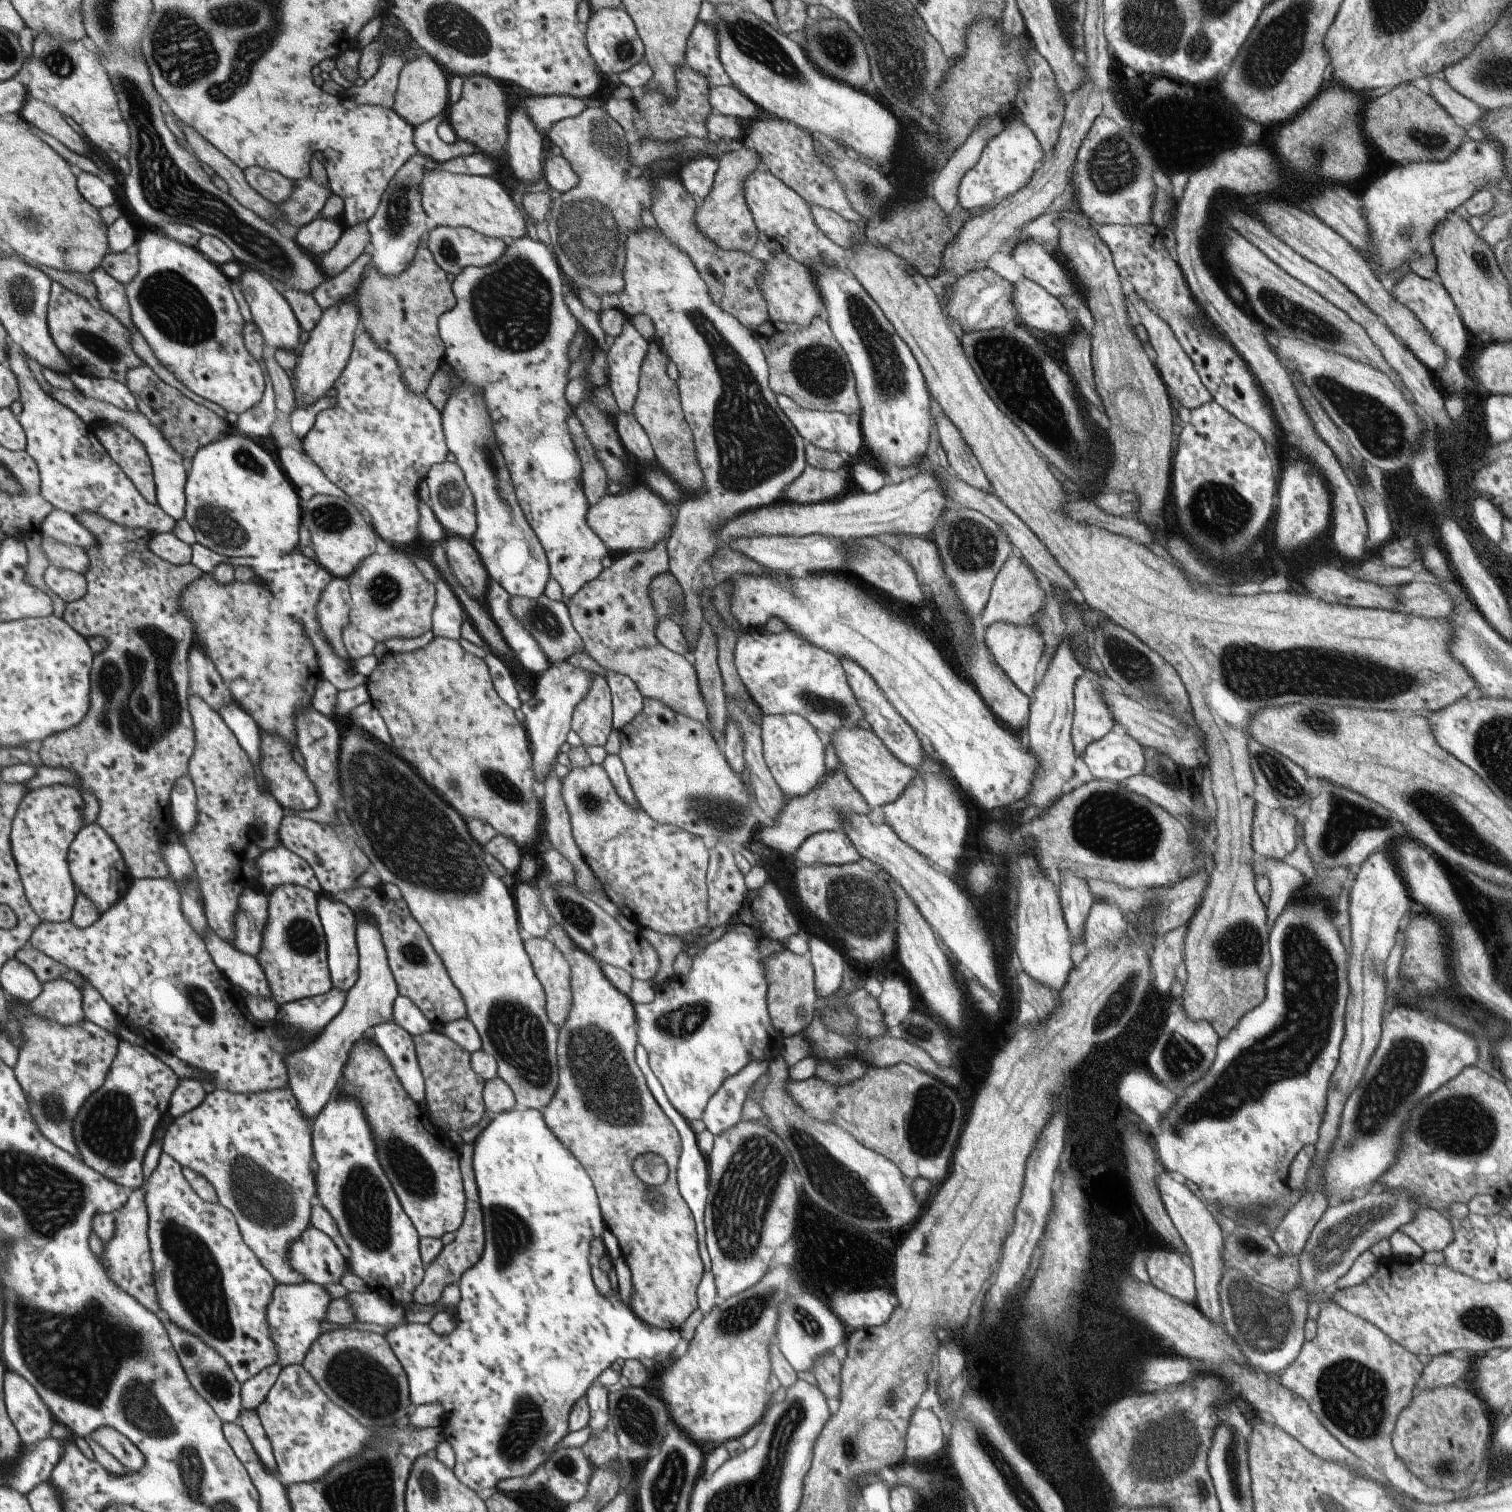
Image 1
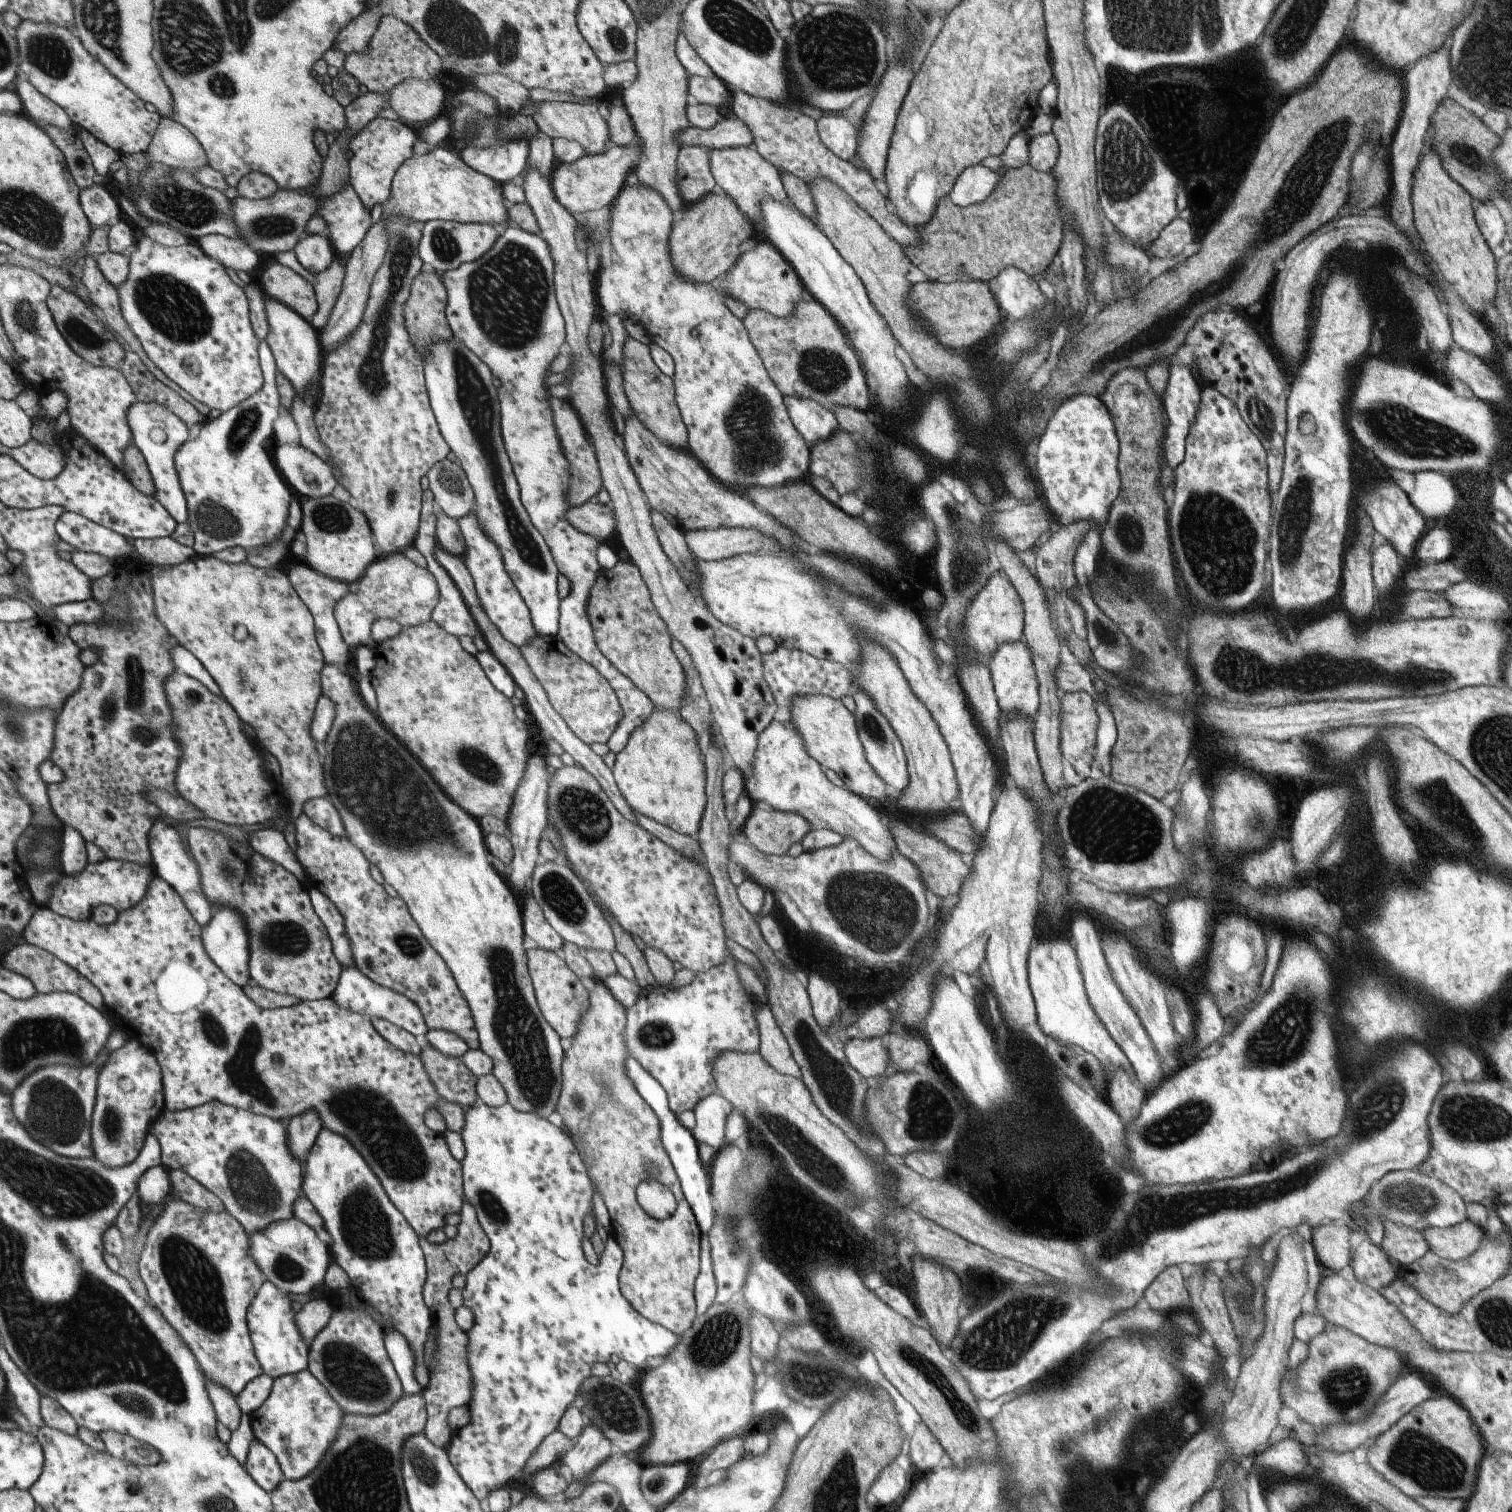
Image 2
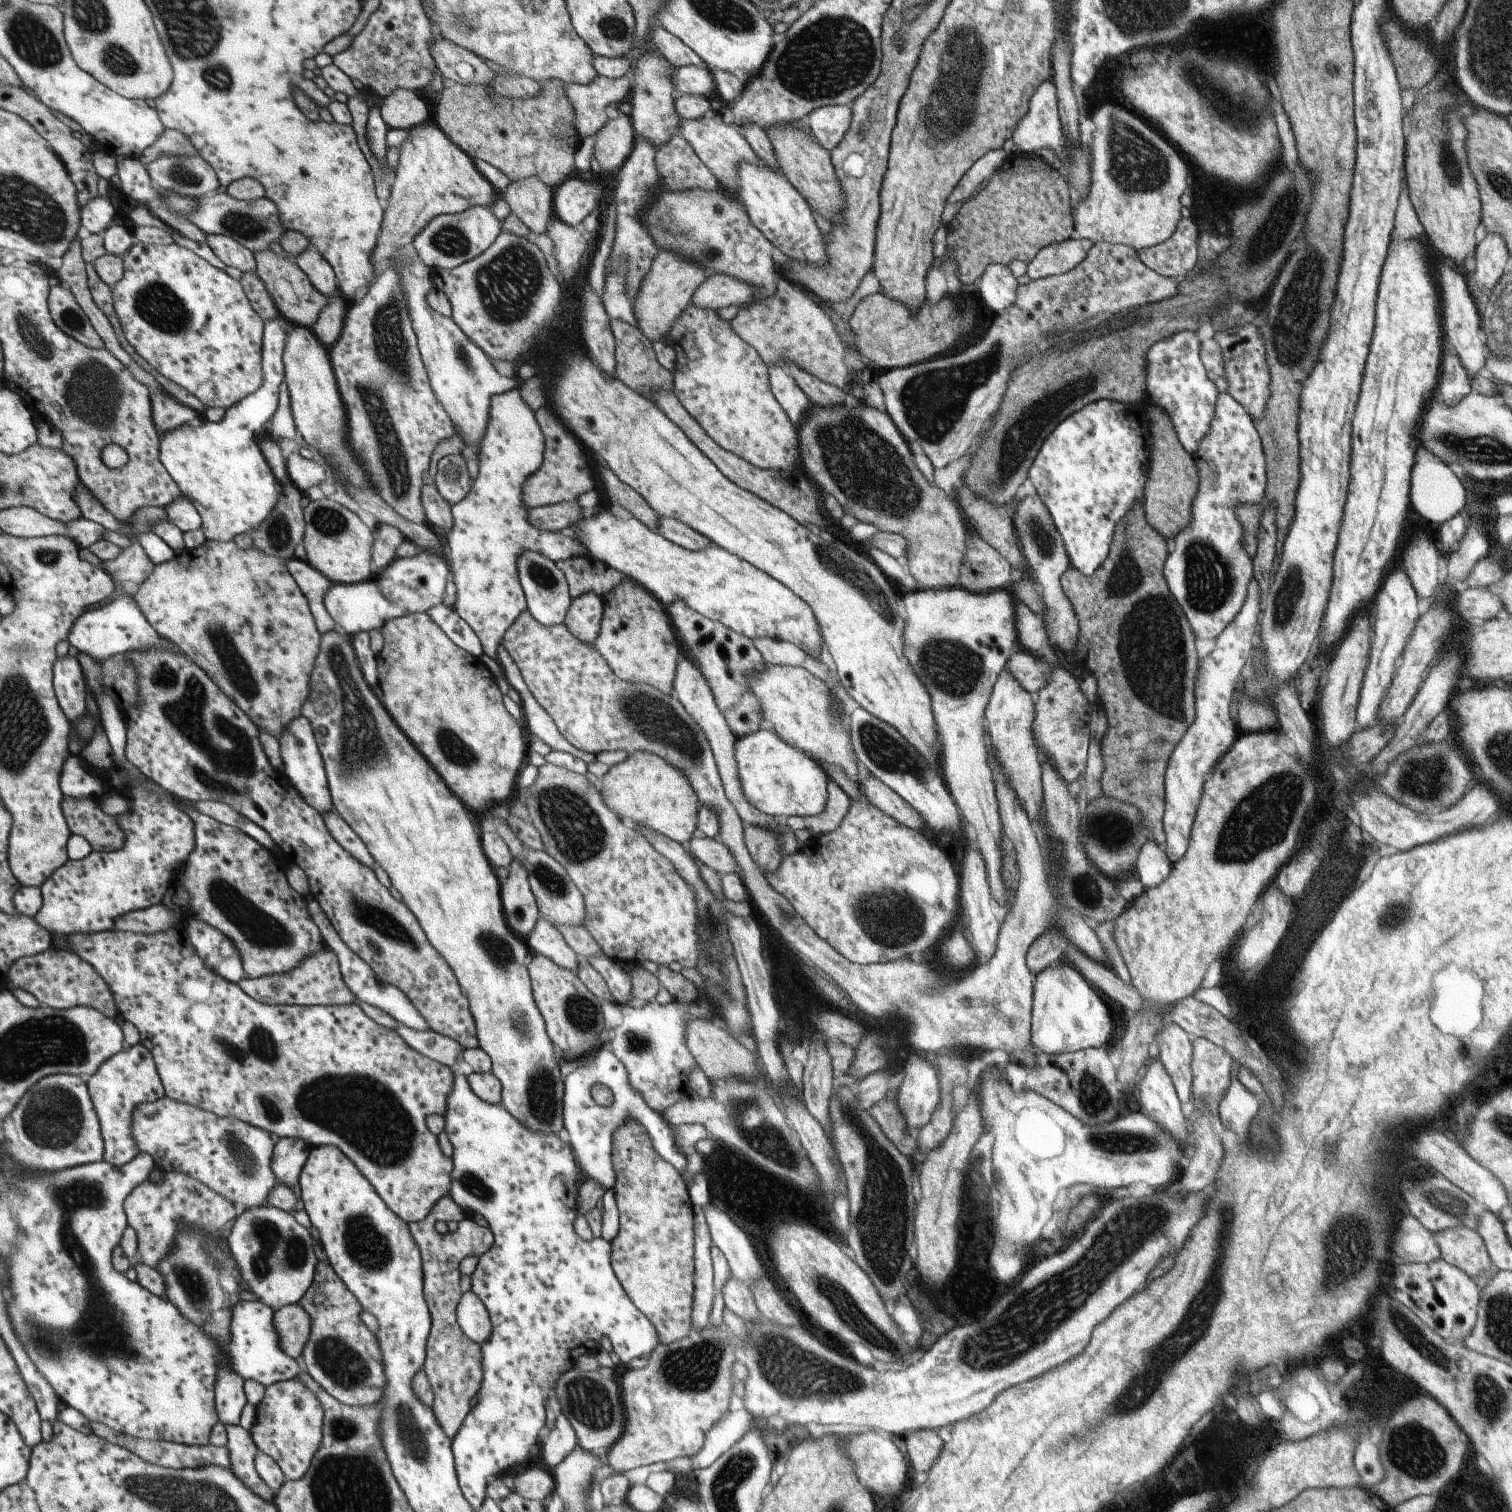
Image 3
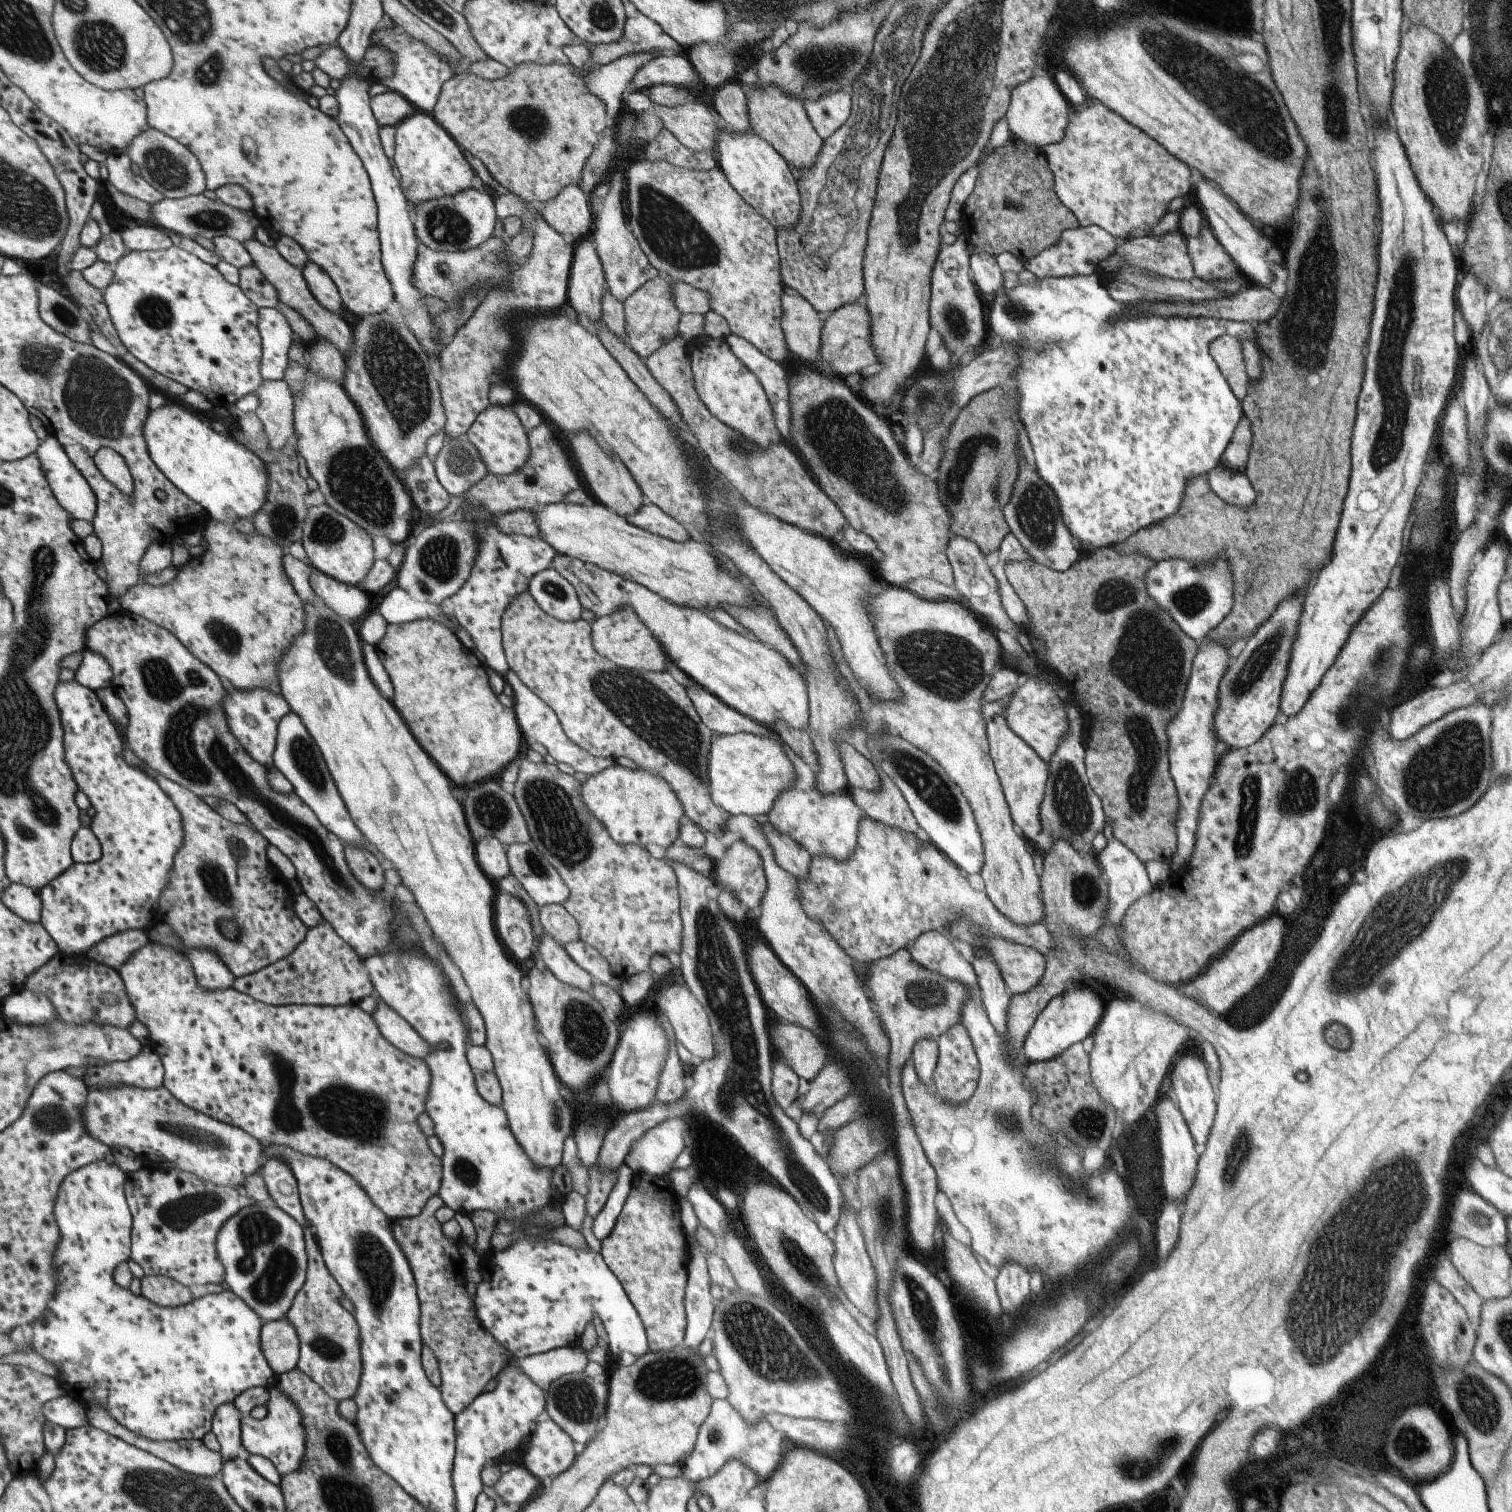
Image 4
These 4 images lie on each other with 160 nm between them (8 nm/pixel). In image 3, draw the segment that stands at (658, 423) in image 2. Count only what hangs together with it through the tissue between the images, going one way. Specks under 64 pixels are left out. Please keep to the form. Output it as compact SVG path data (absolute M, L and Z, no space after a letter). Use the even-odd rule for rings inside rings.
M610 319L609 324L614 338L614 357L616 360L614 378L647 400L651 400L651 394L654 391L673 392L673 374L657 363L647 337L637 327L624 322Z

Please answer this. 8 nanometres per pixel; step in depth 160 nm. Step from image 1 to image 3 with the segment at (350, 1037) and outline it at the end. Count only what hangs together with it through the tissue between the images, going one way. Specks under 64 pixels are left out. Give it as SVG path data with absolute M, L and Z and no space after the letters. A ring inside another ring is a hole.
M280 1138L273 1155L272 1169L281 1183L295 1186L313 1147L304 1138Z

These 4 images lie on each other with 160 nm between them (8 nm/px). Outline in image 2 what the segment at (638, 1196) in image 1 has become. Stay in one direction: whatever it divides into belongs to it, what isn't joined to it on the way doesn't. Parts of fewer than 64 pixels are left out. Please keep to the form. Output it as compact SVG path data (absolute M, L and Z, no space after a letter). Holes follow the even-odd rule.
M596 979L593 989L588 992L587 1010L578 1018L576 1033L569 1040L569 1048L565 1050L563 1063L560 1064L563 1086L555 1111L561 1116L562 1124L568 1131L567 1135L586 1166L586 1174L589 1175L594 1192L605 1202L610 1220L610 1237L622 1250L622 1265L618 1272L620 1293L628 1300L631 1308L643 1318L680 1337L696 1317L693 1289L700 1269L701 1234L690 1206L681 1192L674 1167L663 1148L657 1116L635 1090L631 1077L627 1076L624 1065L628 1057L624 1041L625 1023L624 1006L621 1006L606 986ZM649 1180L657 1180L667 1185L675 1196L676 1207L671 1216L664 1219L651 1218L637 1204L635 1188L641 1181Z

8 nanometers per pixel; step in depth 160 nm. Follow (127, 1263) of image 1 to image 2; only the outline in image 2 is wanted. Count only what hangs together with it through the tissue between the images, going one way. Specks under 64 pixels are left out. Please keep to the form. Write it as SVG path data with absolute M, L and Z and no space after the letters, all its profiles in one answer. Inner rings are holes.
M159 1165L150 1168L141 1178L138 1184L140 1200L143 1205L153 1207L158 1205L172 1192L172 1182L169 1172Z

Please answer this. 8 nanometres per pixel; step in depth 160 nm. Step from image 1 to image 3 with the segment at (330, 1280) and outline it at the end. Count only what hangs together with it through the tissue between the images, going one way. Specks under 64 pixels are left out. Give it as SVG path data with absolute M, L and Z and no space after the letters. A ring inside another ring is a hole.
M269 1204L240 1212L227 1234L231 1255L241 1267L242 1280L258 1299L276 1311L301 1302L316 1279L319 1260L311 1232L295 1216Z

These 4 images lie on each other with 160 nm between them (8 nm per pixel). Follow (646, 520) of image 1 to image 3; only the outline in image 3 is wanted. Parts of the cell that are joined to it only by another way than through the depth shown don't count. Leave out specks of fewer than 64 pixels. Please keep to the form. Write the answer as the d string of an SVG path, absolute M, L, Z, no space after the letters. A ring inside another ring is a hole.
M577 501L533 507L528 510L528 521L541 530L567 533L570 525L582 520L581 510Z

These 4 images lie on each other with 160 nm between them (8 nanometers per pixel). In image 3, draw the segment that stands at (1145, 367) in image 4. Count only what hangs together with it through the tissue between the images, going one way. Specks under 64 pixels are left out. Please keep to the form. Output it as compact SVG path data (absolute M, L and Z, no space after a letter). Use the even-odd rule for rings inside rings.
M1181 331L1157 341L1146 352L1146 398L1147 403L1166 412L1176 432L1177 441L1190 455L1196 451L1197 443L1208 435L1208 426L1212 420L1214 404L1218 395L1216 386L1207 378L1204 366L1198 357L1200 342L1195 337L1196 331ZM1099 399L1080 408L1077 412L1071 413L1068 417L1063 419L1044 439L1031 461L1028 468L1027 477L1029 482L1035 488L1036 495L1041 499L1043 506L1050 514L1053 526L1059 533L1060 539L1065 549L1065 554L1069 559L1070 566L1078 570L1081 574L1089 576L1095 572L1095 569L1105 560L1109 552L1109 546L1114 533L1114 528L1121 519L1132 509L1135 503L1143 504L1144 499L1144 484L1146 474L1148 473L1148 454L1150 453L1150 440L1152 433L1148 432L1148 421L1144 419L1142 413L1142 404L1127 405L1117 401L1110 401L1107 399Z

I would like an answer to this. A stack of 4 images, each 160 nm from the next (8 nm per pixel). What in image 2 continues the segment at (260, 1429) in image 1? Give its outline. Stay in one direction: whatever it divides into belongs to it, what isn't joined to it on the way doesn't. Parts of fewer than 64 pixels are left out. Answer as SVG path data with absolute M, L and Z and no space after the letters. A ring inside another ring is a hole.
M257 1438L251 1443L245 1467L251 1476L271 1494L285 1480L280 1460Z

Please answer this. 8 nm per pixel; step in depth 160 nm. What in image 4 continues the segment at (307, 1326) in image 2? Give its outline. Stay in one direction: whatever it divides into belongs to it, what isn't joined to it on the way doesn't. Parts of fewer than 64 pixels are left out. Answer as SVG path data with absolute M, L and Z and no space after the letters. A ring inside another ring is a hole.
M287 1317L265 1323L261 1331L262 1347L277 1375L291 1372L300 1361L300 1336Z

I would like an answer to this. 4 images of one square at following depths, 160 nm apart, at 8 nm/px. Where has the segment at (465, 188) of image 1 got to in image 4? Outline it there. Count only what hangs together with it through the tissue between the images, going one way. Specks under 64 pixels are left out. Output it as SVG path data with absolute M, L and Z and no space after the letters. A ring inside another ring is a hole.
M418 110L397 126L394 166L400 173L400 181L411 206L446 196L455 196L461 191L473 188L473 178L477 174L467 160L464 151L462 146L449 134L448 129L430 113Z

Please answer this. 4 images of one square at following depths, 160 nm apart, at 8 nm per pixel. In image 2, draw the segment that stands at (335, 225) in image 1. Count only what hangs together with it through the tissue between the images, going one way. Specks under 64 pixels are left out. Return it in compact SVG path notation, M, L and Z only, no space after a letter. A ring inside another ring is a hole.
M326 233L306 236L293 251L298 262L315 277L321 271L326 271L337 256Z

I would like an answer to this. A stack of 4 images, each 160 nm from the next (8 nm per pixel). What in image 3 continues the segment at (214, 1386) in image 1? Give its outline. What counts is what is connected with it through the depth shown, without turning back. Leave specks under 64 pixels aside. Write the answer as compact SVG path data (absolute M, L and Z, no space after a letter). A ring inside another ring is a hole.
M240 1425L227 1426L226 1429L228 1432L227 1446L232 1456L231 1468L234 1473L245 1481L246 1487L260 1494L262 1499L274 1502L277 1492L261 1478L256 1469L259 1448L253 1440L252 1433Z

